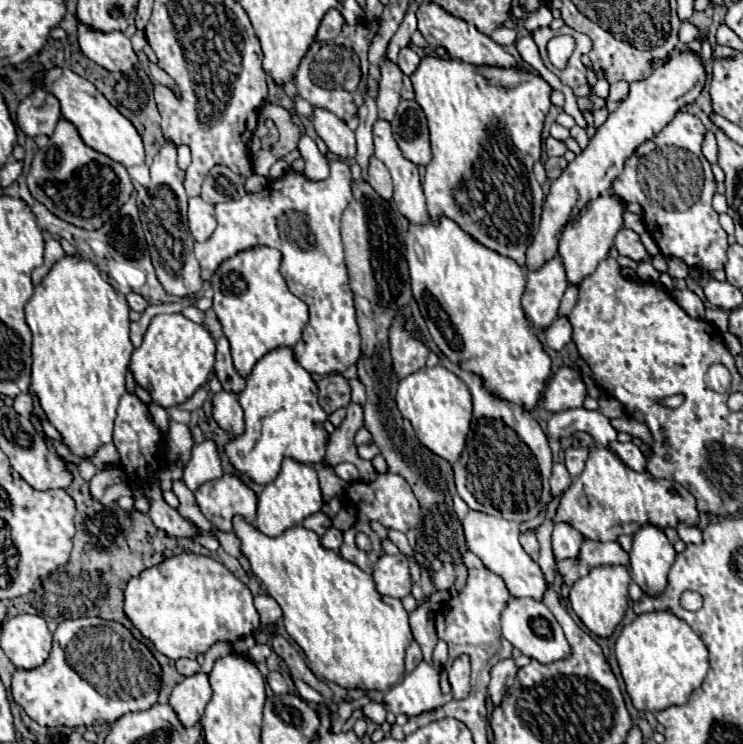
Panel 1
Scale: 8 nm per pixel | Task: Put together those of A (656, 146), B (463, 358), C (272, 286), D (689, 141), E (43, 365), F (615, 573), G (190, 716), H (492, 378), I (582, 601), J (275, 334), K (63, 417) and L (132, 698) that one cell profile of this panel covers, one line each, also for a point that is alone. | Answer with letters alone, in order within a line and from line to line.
A D
B H
C J
E K
F I
G
L

